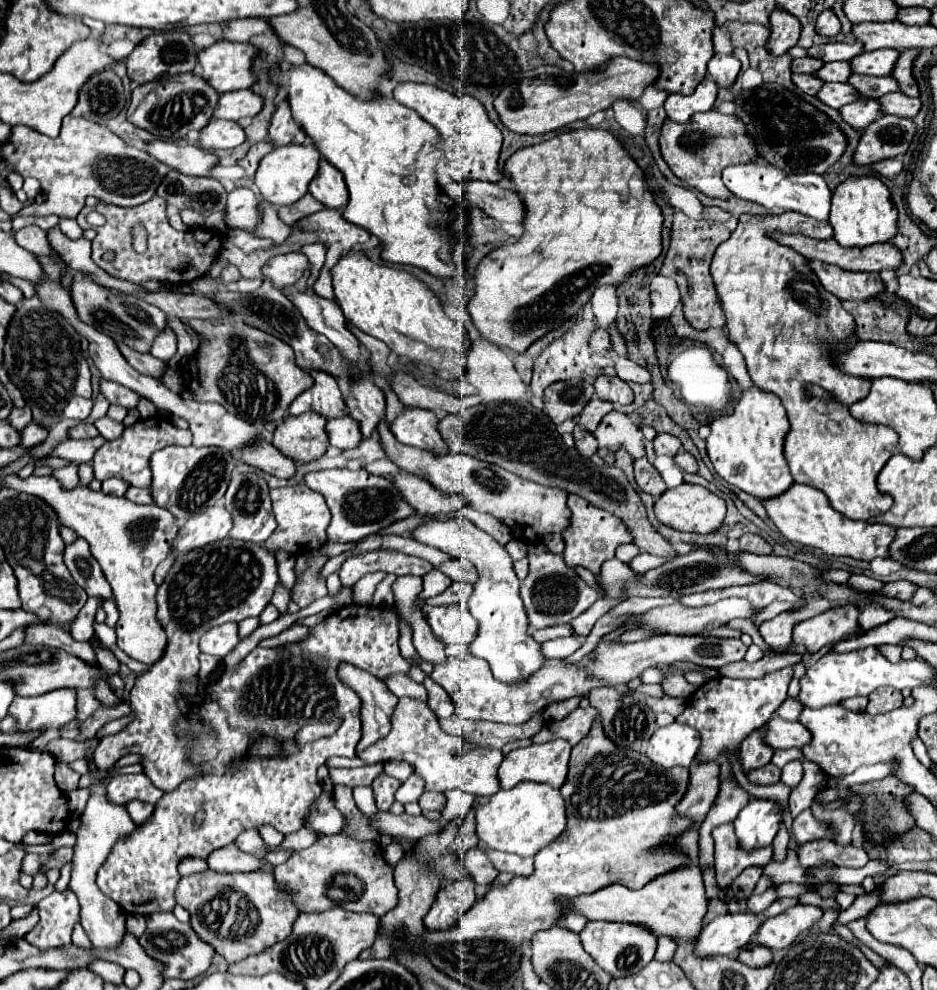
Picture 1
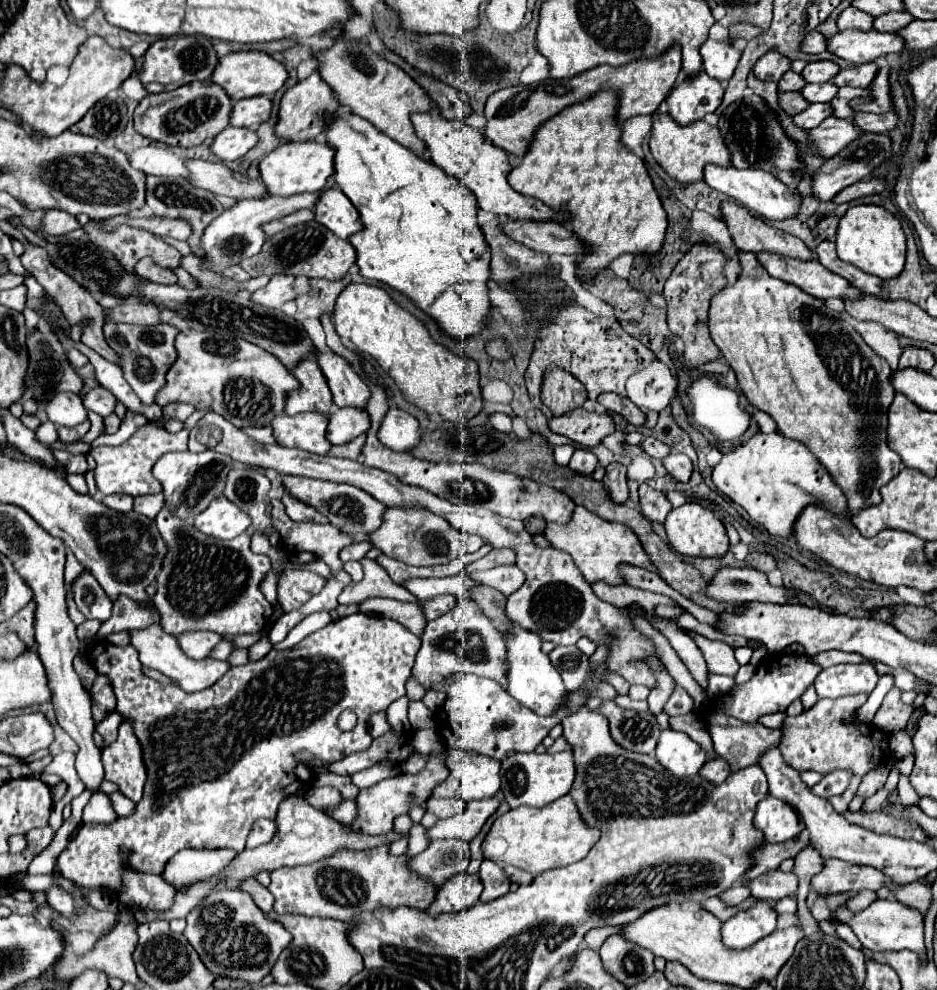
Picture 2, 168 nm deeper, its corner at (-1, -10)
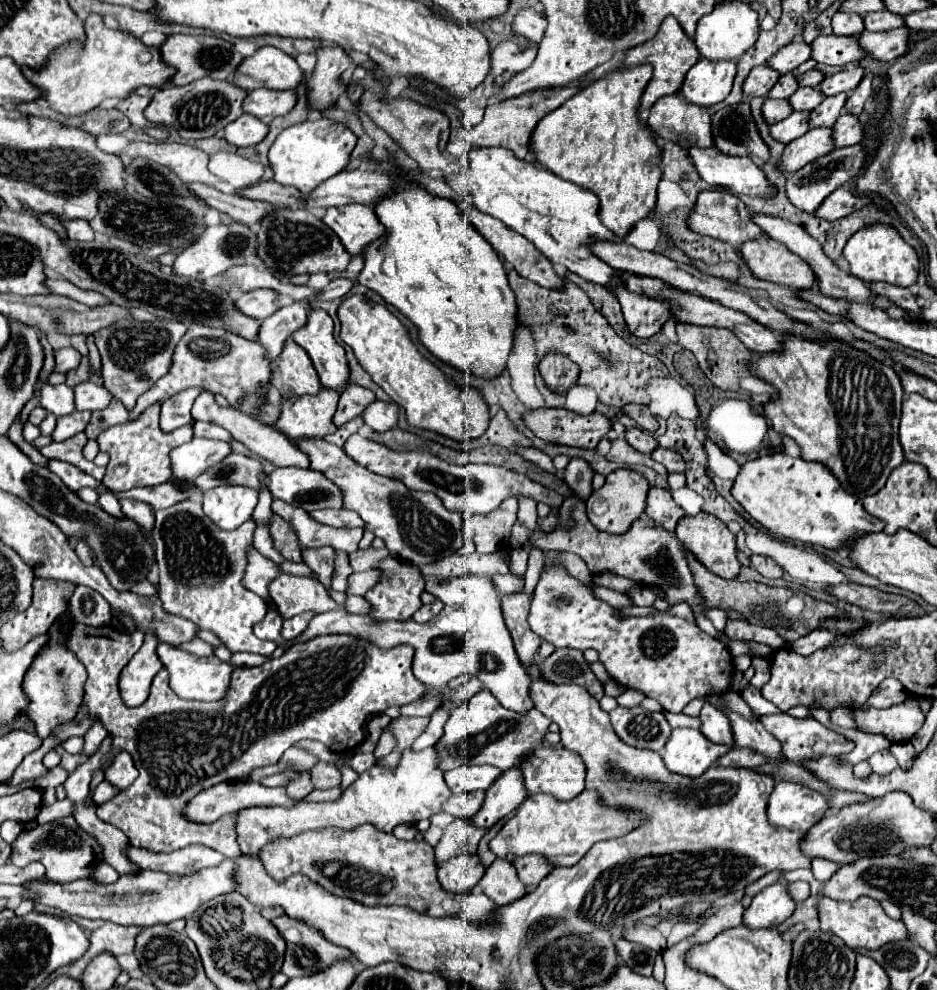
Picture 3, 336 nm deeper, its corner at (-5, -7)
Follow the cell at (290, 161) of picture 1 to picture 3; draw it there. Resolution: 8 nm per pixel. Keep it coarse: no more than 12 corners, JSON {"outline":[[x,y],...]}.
{"outline":[[328,118],[290,126],[274,180],[308,194],[344,170],[356,136]]}

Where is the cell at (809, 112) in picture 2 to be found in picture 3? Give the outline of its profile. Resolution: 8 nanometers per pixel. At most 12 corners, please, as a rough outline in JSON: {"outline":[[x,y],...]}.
{"outline":[[792,112],[770,126],[780,142],[792,142],[808,132],[812,112]]}

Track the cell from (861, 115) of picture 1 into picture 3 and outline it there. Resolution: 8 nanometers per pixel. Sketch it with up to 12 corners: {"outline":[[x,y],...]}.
{"outline":[[810,128],[786,146],[780,168],[796,172],[832,152],[832,128]]}

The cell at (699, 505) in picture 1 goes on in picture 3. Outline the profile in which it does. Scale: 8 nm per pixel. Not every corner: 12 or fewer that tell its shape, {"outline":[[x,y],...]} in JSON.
{"outline":[[700,512],[680,518],[676,538],[714,574],[732,580],[736,538]]}

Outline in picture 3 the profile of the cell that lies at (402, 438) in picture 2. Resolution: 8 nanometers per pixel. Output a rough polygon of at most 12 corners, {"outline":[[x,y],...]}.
{"outline":[[376,400],[362,418],[376,432],[386,432],[398,424],[394,402]]}

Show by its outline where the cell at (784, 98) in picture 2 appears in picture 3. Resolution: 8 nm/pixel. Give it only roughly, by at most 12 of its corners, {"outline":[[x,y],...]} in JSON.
{"outline":[[766,98],[762,114],[776,124],[792,114],[788,100]]}

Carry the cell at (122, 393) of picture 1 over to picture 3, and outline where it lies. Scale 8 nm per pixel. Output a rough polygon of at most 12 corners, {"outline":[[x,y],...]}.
{"outline":[[94,380],[74,388],[80,412],[104,410],[112,394]]}

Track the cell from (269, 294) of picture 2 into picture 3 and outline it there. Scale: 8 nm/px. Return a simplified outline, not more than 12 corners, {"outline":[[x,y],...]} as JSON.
{"outline":[[258,288],[236,300],[236,308],[264,320],[276,308],[276,290]]}

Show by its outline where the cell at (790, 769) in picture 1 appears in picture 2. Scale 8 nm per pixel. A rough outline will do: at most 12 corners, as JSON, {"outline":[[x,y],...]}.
{"outline":[[835,770],[811,791],[823,798],[841,795],[852,773]]}

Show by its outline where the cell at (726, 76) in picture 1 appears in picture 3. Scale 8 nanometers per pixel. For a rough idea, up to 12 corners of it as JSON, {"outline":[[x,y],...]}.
{"outline":[[744,2],[718,4],[696,28],[706,60],[740,60],[758,38]]}

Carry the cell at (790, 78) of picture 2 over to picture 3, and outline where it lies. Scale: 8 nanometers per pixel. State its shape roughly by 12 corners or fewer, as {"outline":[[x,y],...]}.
{"outline":[[794,72],[780,76],[768,92],[772,98],[790,98],[798,90]]}

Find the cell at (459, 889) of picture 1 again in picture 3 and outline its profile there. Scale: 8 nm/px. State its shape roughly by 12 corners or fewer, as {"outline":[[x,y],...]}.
{"outline":[[462,854],[438,864],[446,892],[464,894],[486,868],[478,856]]}

